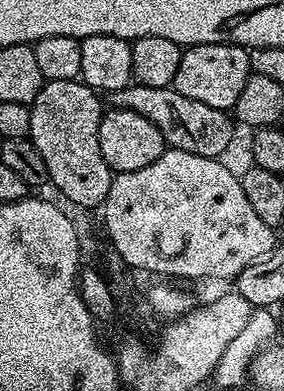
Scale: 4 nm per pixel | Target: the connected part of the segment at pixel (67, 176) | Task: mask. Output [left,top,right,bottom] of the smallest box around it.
[30,79,112,210]

